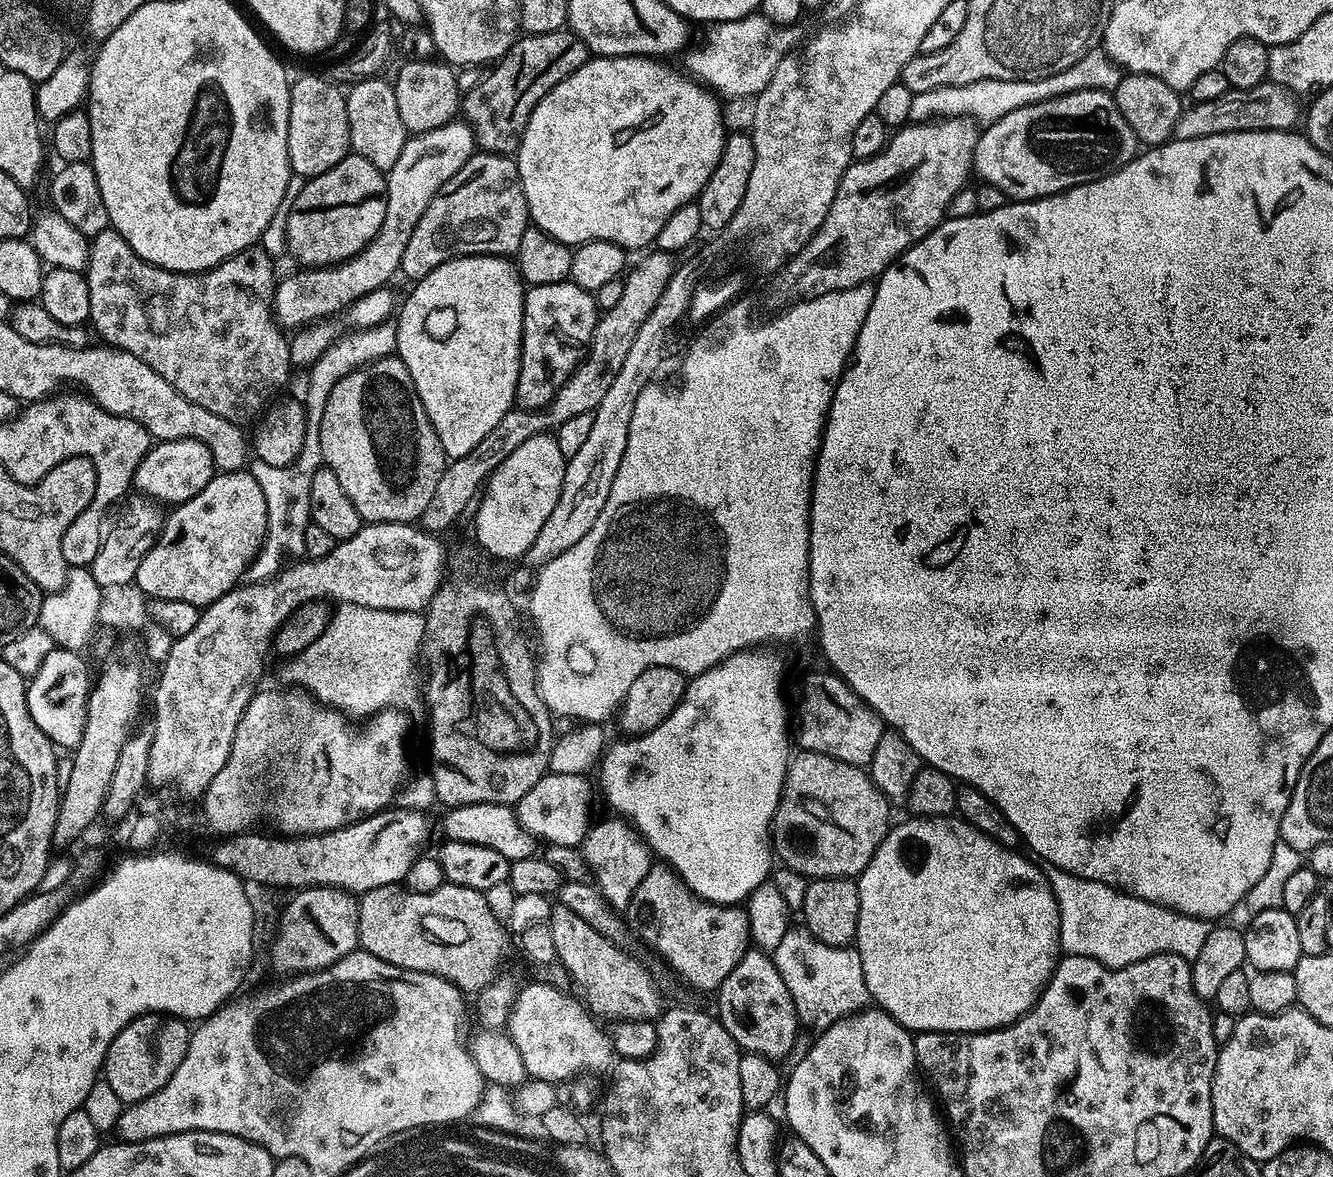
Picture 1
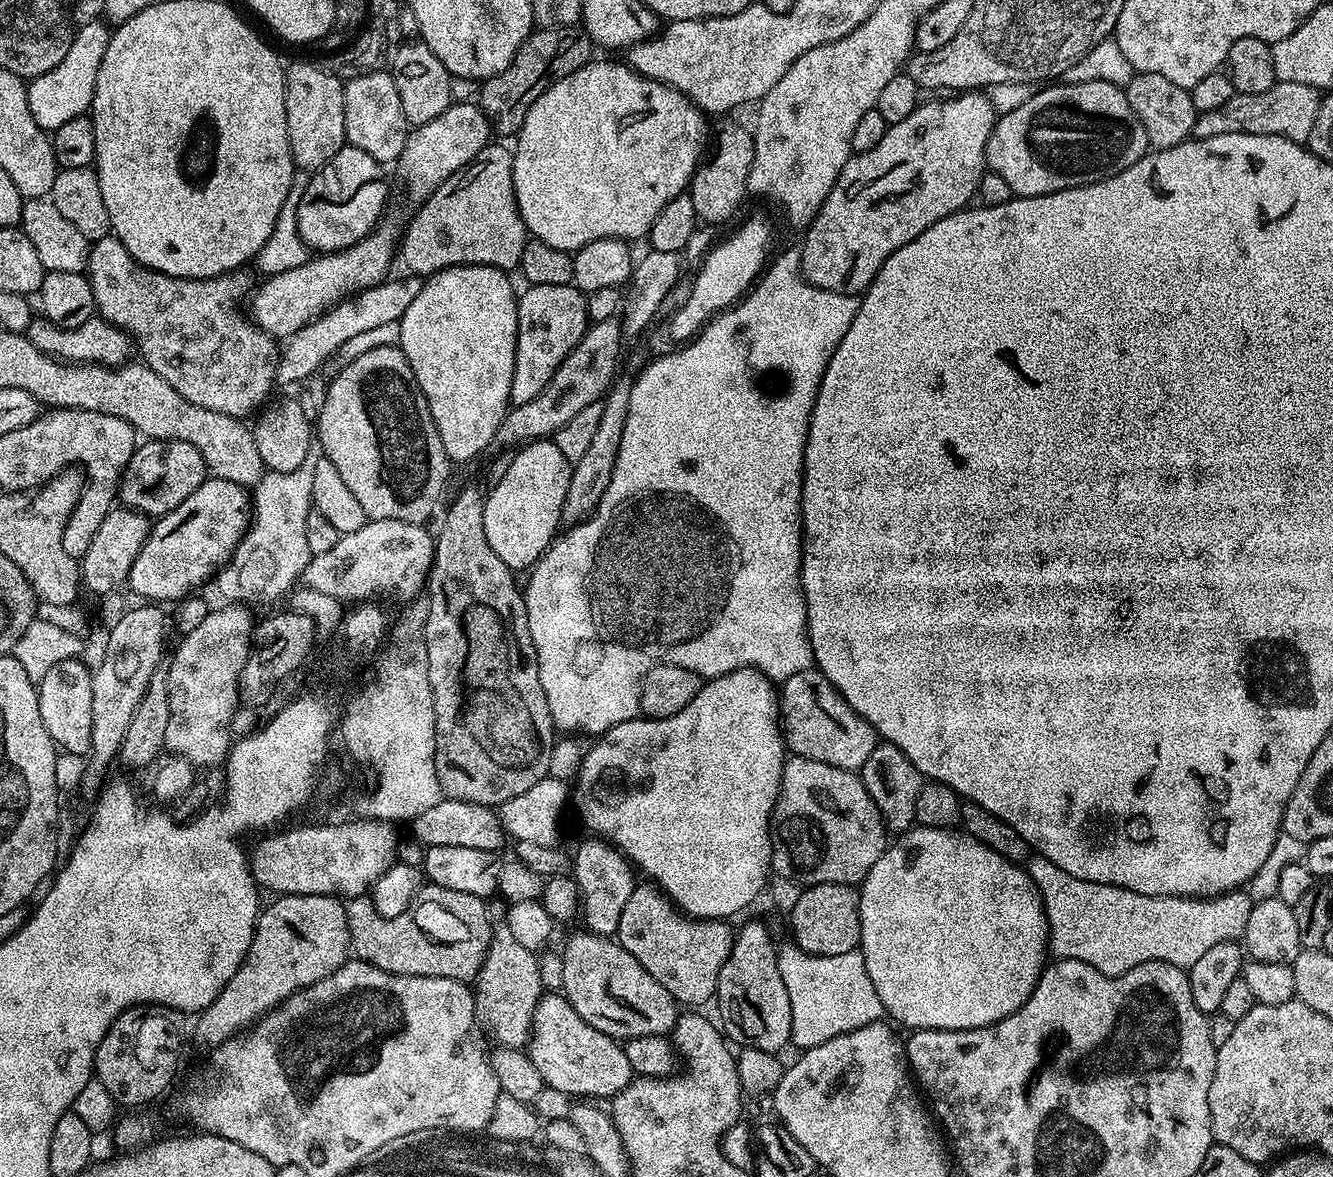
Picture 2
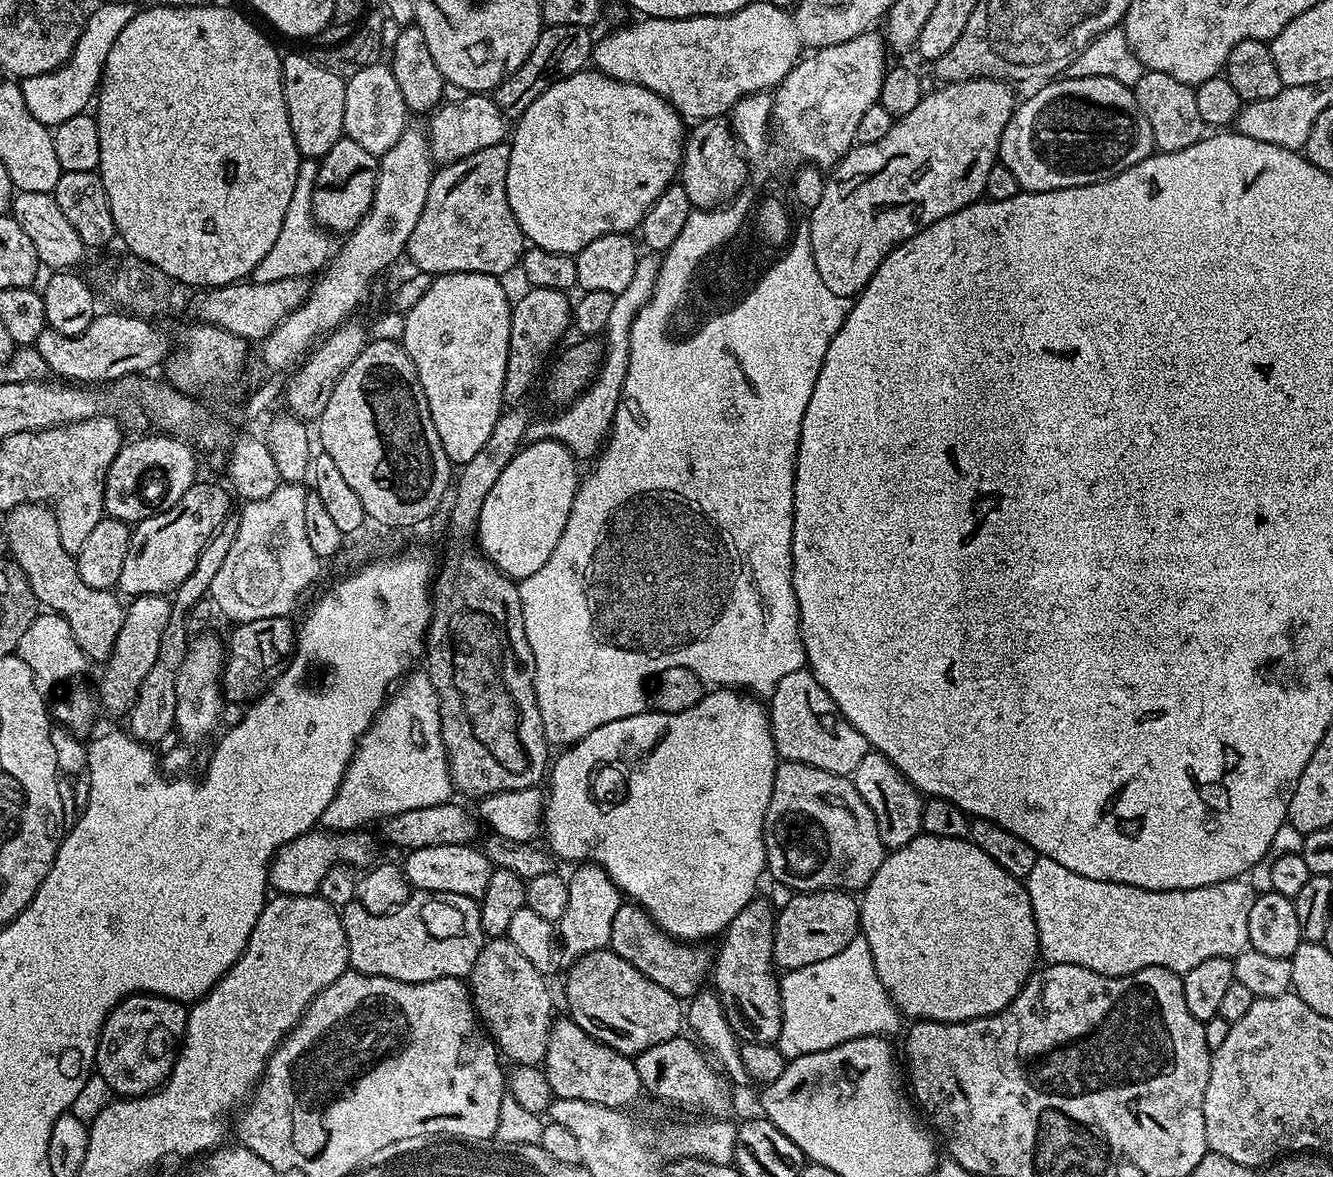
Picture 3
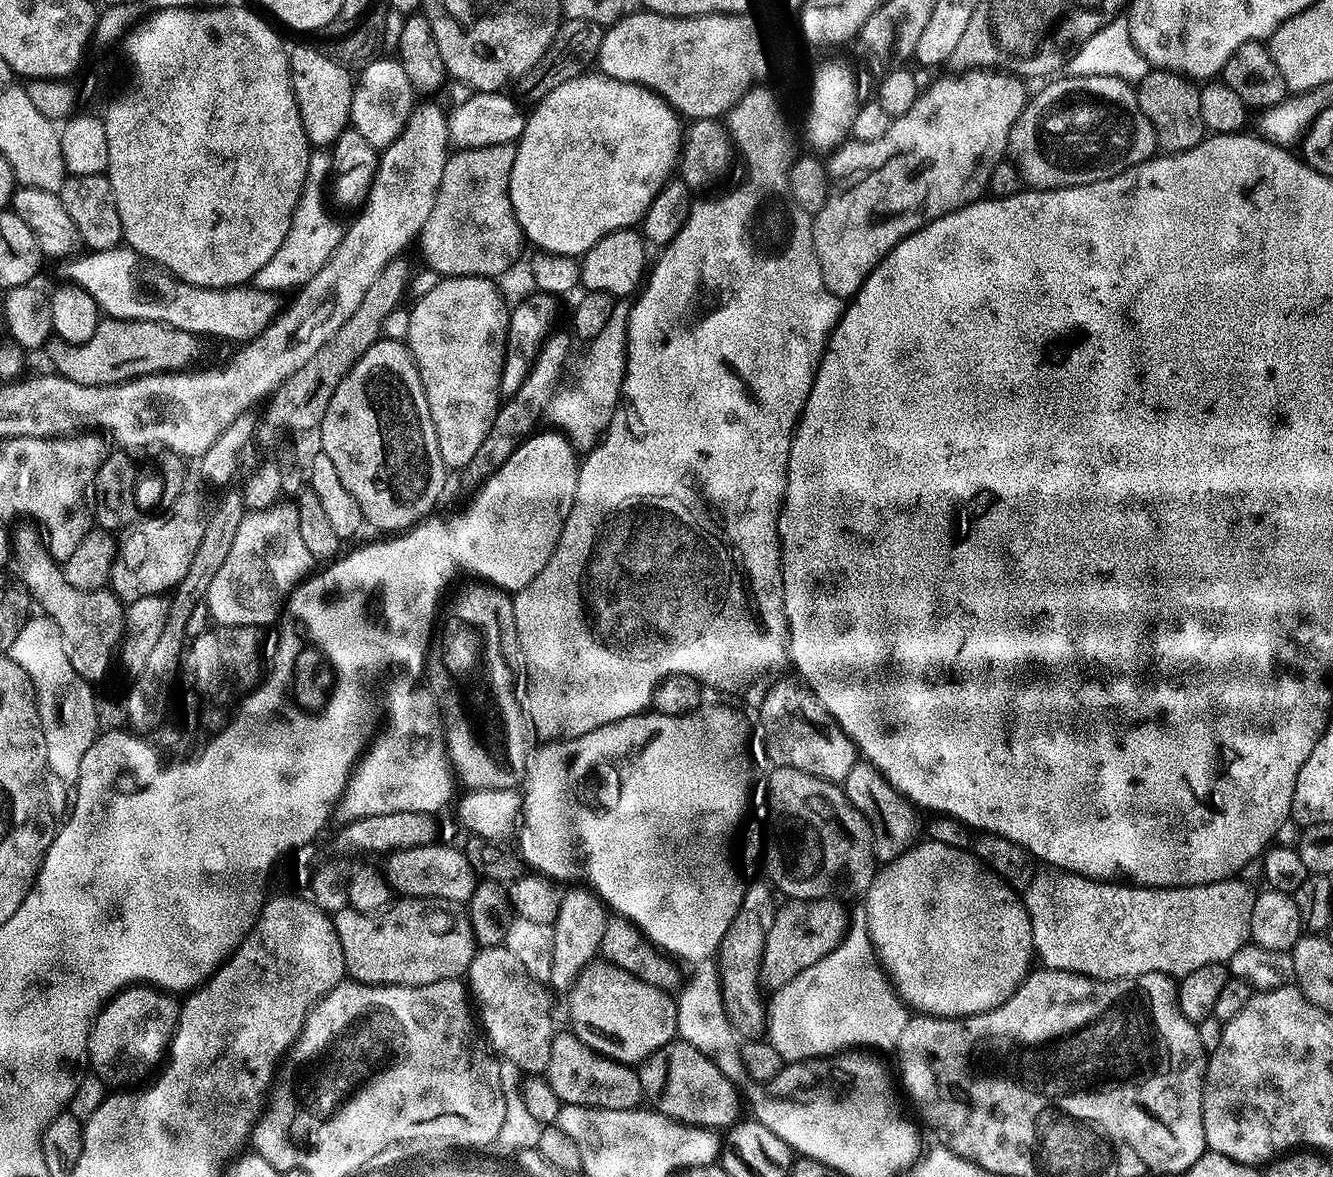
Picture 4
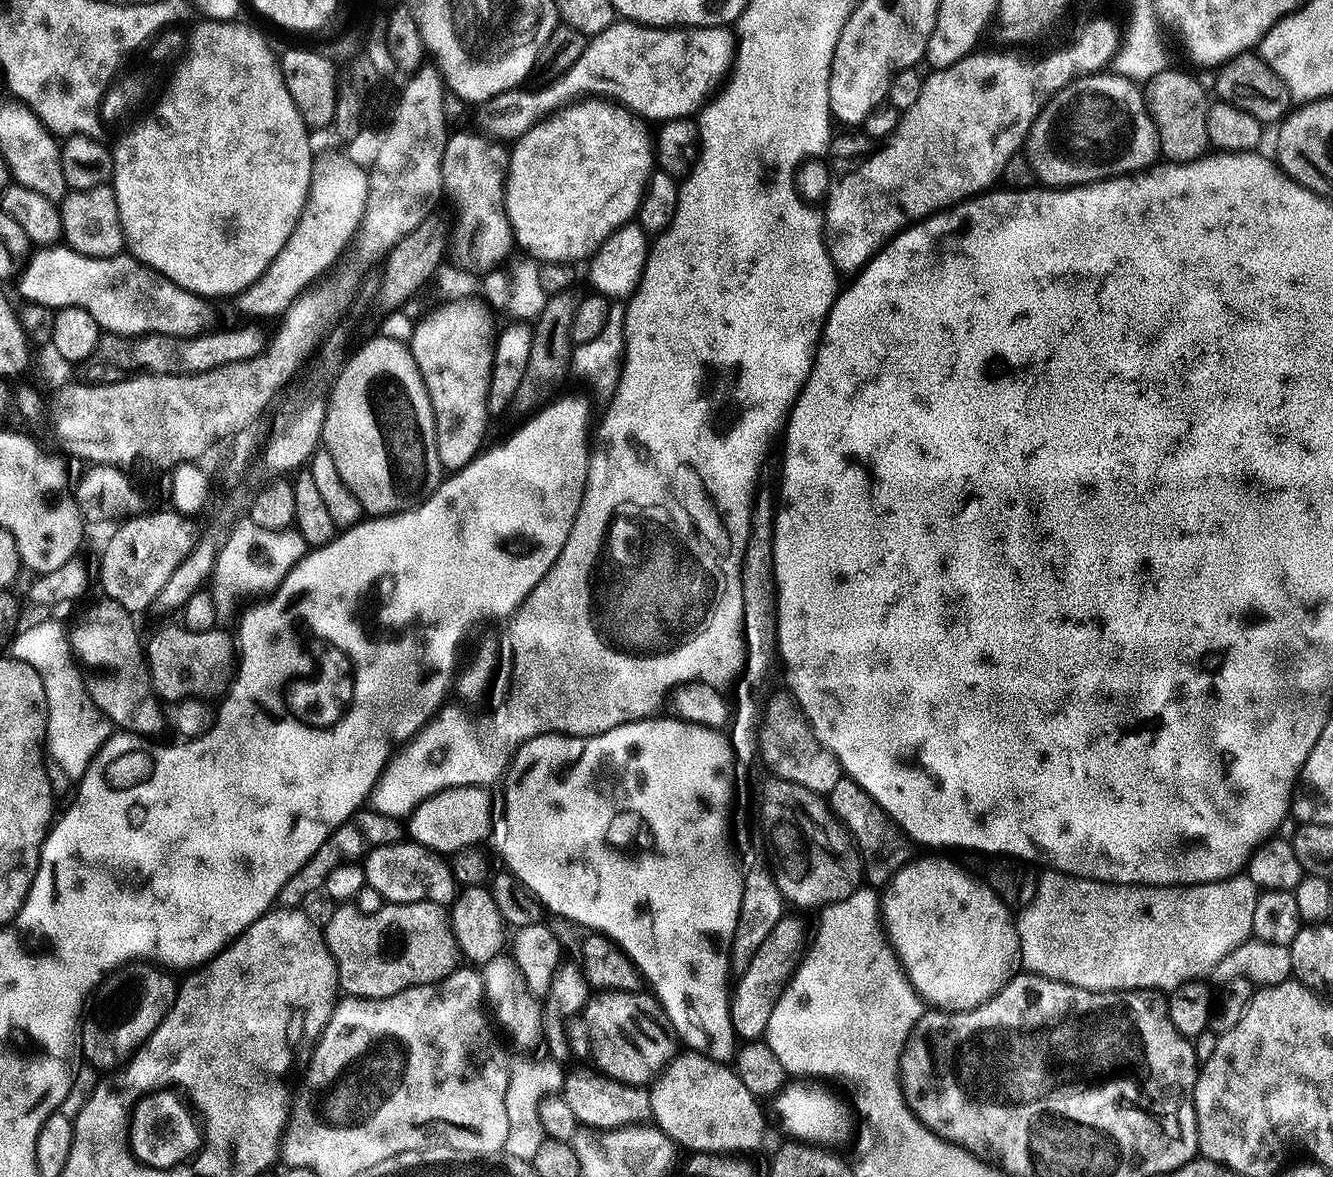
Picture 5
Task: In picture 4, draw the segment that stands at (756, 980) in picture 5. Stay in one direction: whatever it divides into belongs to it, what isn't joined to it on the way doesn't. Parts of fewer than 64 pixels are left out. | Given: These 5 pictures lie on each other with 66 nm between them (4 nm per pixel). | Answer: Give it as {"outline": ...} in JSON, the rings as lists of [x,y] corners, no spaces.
{"outline":[[[836,898],[817,900],[785,899],[776,909],[774,926],[768,928],[760,963],[760,984],[775,990],[786,986],[802,970],[814,966],[840,944],[846,928],[846,912]]]}

